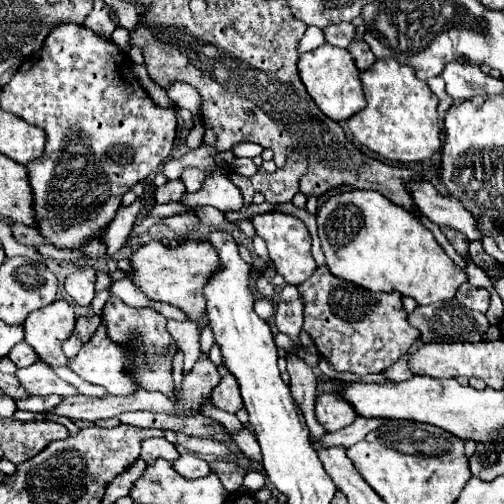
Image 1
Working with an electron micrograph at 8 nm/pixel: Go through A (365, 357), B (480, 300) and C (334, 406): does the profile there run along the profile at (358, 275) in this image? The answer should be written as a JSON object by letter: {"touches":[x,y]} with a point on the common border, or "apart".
{"A":{"touches":[359,284]},"B":{"touches":[458,287]},"C":"apart"}

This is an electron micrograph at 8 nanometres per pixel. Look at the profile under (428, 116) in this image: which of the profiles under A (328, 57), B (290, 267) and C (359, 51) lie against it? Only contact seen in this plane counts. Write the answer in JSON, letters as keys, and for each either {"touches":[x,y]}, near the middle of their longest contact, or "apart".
{"A":{"touches":[363,95]},"B":"apart","C":{"touches":[369,66]}}

